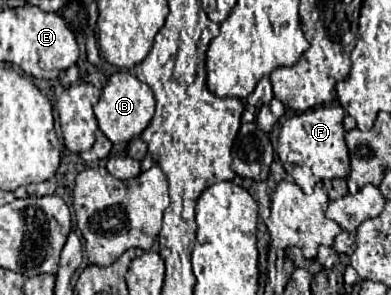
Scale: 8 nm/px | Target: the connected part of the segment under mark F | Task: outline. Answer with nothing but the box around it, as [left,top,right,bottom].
[278,106,350,194]

